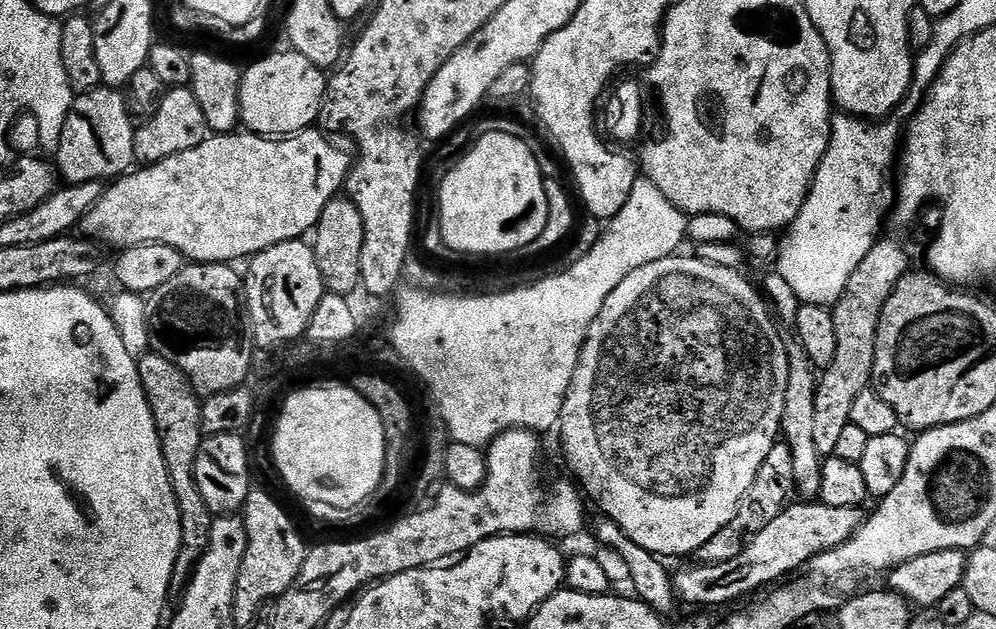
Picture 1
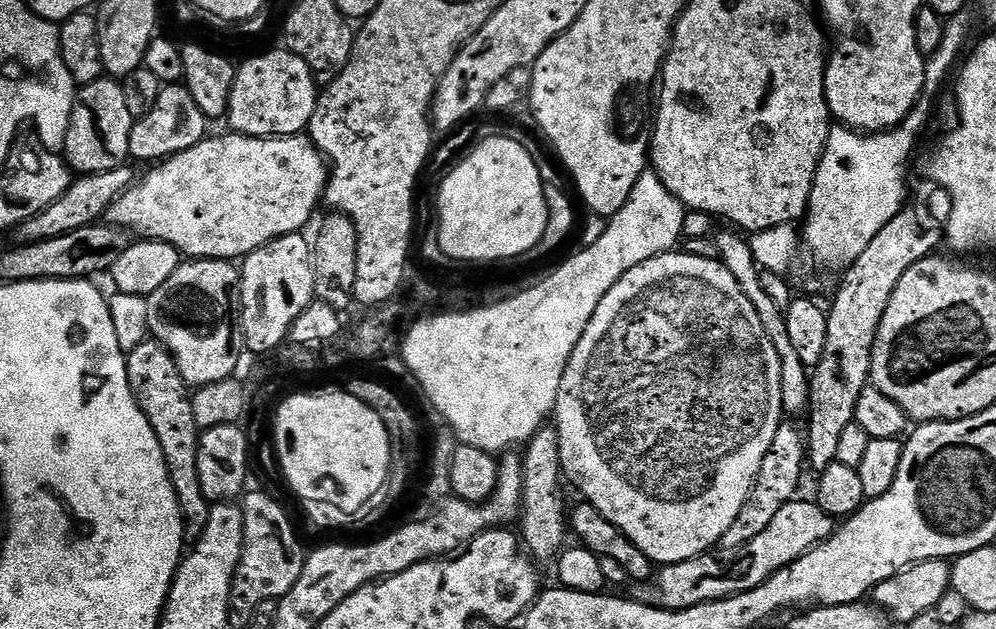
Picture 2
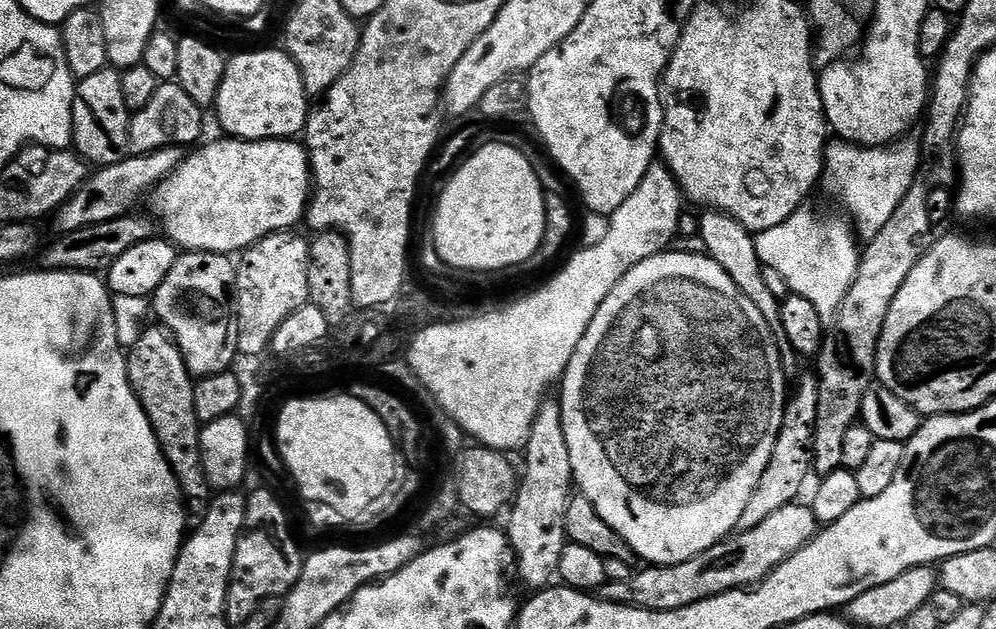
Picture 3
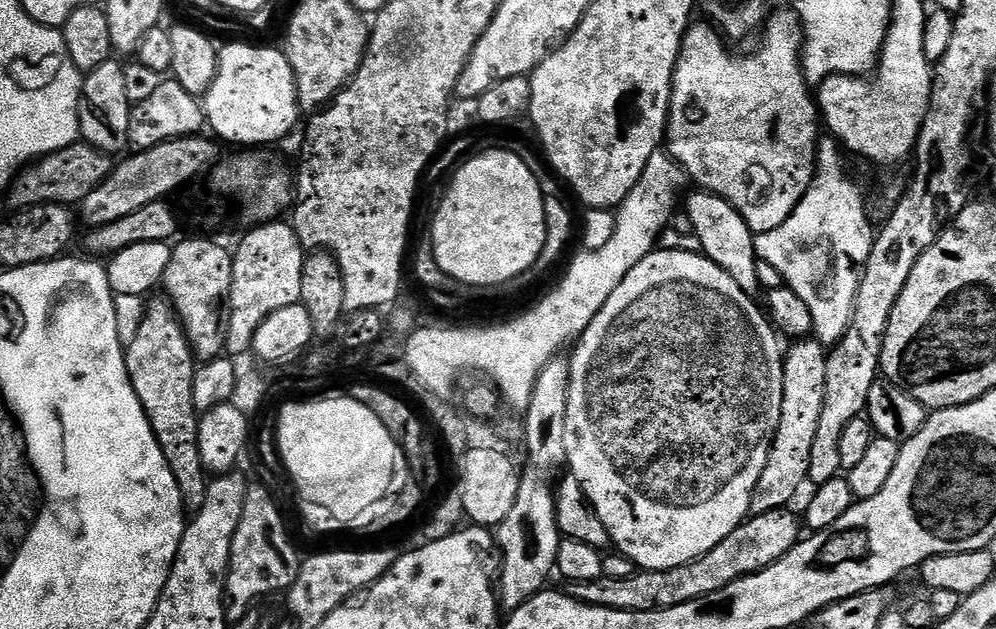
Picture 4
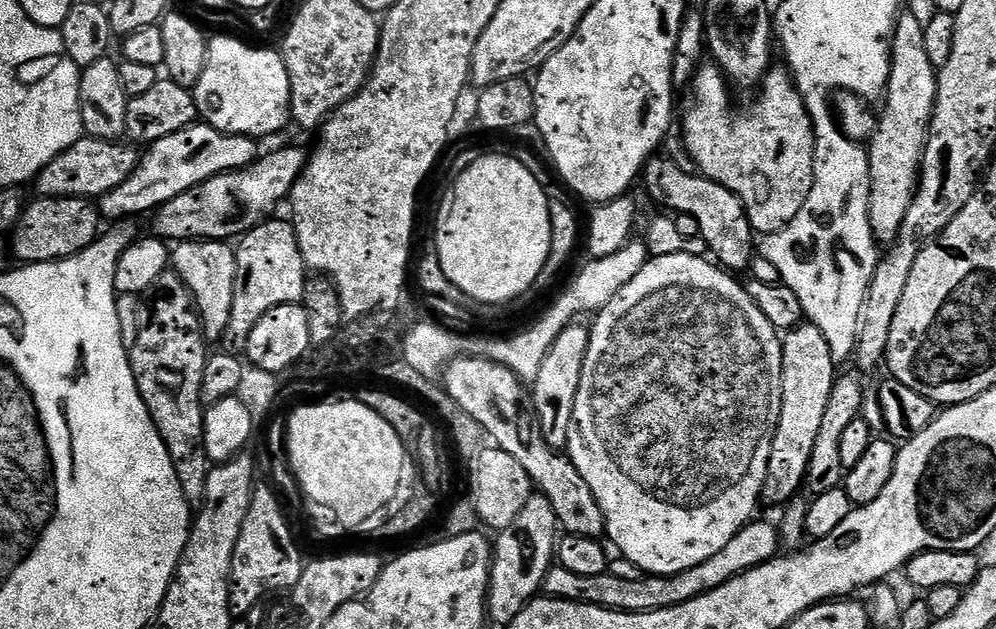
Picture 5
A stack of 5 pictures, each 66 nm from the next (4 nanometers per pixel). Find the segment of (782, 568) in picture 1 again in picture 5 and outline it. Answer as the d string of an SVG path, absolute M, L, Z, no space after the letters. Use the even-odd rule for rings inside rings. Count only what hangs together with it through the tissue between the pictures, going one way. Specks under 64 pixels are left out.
M753 519L744 525L714 558L706 558L706 562L698 562L698 566L690 566L690 570L682 570L673 576L650 576L645 575L643 579L626 582L624 578L614 578L609 571L602 574L586 574L579 576L573 574L568 568L553 566L549 568L544 587L542 589L545 597L553 600L565 600L575 604L593 604L599 608L613 608L615 612L653 612L654 610L666 610L674 606L682 606L682 602L690 602L734 577L751 568L757 568L767 562L774 560L778 555L778 549L782 541L778 535L775 523L768 520Z

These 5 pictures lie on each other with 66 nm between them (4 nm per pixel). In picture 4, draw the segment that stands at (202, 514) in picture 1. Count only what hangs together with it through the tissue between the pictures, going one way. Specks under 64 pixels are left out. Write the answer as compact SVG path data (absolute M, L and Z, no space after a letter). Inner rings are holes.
M171 299L147 301L142 326L138 326L134 342L126 345L124 361L134 394L138 394L138 402L142 402L142 410L158 438L158 446L162 446L162 454L166 454L166 462L178 482L185 509L200 508L210 476L198 450L200 421L194 406L194 374L198 361Z

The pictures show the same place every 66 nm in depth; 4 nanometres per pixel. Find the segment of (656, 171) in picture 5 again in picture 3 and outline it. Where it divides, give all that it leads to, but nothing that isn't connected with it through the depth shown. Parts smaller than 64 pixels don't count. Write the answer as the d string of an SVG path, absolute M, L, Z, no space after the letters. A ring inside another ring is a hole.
M708 210L700 216L698 239L707 256L714 262L718 262L718 266L722 266L722 270L730 274L734 286L738 286L738 290L742 290L742 294L746 294L746 298L750 298L750 302L758 306L758 314L766 318L766 326L770 331L773 334L783 333L784 327L780 321L782 304L777 296L770 294L766 282L762 279L762 265L758 258L758 251L755 250L753 233L747 232L733 216L728 216L725 212Z

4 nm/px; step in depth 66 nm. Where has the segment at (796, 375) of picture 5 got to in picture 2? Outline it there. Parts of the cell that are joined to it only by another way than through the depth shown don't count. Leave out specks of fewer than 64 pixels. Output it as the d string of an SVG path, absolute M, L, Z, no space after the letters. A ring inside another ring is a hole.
M792 422L781 423L778 434L774 434L774 442L770 442L770 450L766 450L766 458L762 458L762 466L758 470L758 478L738 514L734 518L734 526L726 530L722 544L725 548L741 548L750 538L756 538L770 522L774 522L774 517L778 515L778 510L786 506L791 500L797 499L800 488L800 479L804 476L806 469L806 436L800 432Z

